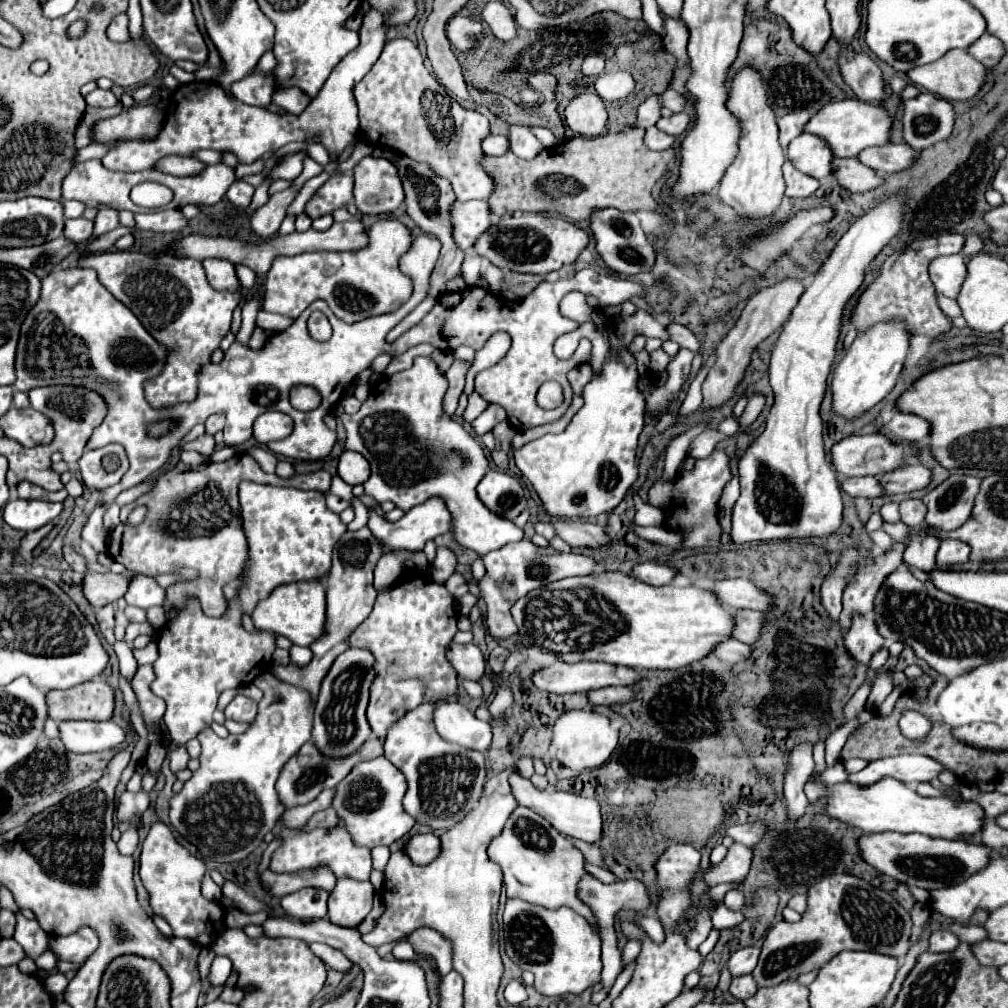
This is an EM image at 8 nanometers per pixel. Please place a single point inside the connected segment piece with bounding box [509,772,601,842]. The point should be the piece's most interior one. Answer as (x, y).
(574, 816)

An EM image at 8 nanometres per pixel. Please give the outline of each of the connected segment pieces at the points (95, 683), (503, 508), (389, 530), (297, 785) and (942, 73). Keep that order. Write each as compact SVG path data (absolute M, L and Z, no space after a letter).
M99 676L69 690L51 690L47 694L47 702L49 716L57 722L111 720L115 708L115 690L105 678Z
M491 470L483 476L477 484L477 496L491 512L507 520L515 520L527 506L521 484L499 470Z
M431 498L425 504L419 504L417 508L411 508L401 520L397 522L387 522L383 516L371 512L369 518L369 530L373 532L373 536L381 542L383 552L399 552L399 550L407 550L407 552L421 552L427 540L433 540L439 534L451 532L451 514L445 506L443 500L439 498Z
M377 736L369 738L361 750L345 760L329 760L325 756L319 754L319 750L315 748L313 742L307 742L281 770L281 776L275 784L275 790L277 790L277 796L279 796L279 802L285 806L285 808L293 808L293 806L301 806L301 804L309 804L311 800L317 798L319 792L323 792L325 788L335 788L345 776L347 772L351 770L351 766L359 764L359 762L365 762L365 760L373 760L377 756L383 756L383 740L377 740Z
M951 50L941 60L913 68L907 72L907 78L913 84L917 84L917 86L925 88L927 92L933 92L945 100L957 100L957 102L973 100L975 94L981 90L985 76L987 76L987 68L981 62L977 62L967 50Z

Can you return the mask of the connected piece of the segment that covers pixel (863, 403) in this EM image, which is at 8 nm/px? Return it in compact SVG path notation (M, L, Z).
M883 322L857 336L845 352L843 360L837 364L829 384L833 414L853 420L879 404L895 386L895 380L905 362L909 340L911 336L907 334L903 322Z

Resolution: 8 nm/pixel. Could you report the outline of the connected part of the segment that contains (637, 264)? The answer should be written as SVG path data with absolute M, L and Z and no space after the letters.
M613 208L607 210L599 210L591 216L591 230L595 236L595 244L597 244L597 252L601 254L601 258L605 260L605 264L623 274L623 276L635 276L639 272L647 272L655 266L655 250L649 244L645 232L641 230L639 218L631 212L619 212Z

